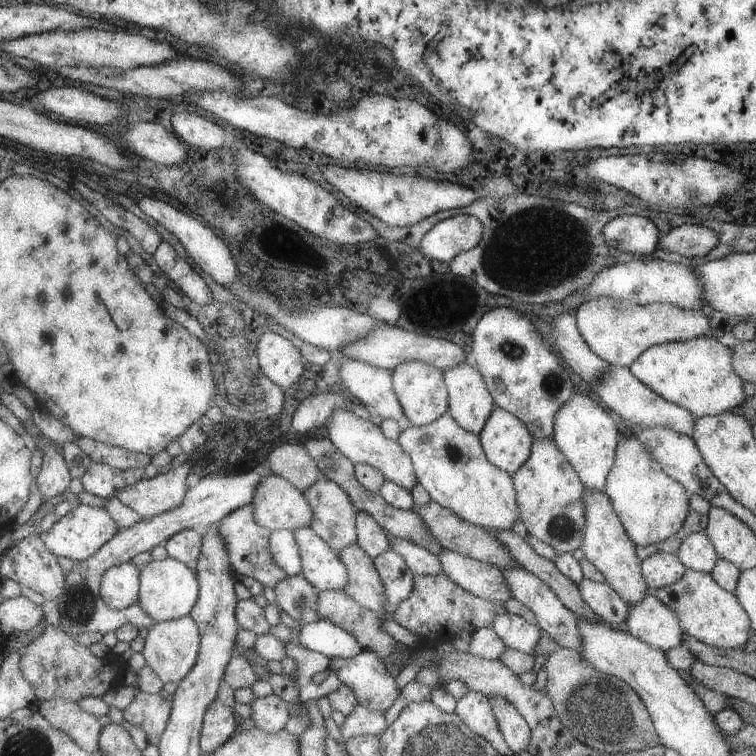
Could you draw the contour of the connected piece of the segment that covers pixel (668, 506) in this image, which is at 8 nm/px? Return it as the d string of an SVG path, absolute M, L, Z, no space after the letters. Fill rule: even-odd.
M631 434L628 438L620 438L619 436L614 464L608 473L604 494L609 498L624 532L635 547L657 544L674 536L684 524L684 519L690 510L689 495L685 488L679 482L673 481L667 474L664 474L663 470L650 458L645 448Z

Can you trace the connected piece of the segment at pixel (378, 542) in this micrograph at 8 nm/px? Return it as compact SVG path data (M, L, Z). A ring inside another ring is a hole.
M359 511L357 518L358 546L361 546L373 559L382 556L392 548L387 532L368 512Z

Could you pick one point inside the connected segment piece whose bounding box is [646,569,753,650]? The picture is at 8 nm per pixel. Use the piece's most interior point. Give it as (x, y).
(714, 617)

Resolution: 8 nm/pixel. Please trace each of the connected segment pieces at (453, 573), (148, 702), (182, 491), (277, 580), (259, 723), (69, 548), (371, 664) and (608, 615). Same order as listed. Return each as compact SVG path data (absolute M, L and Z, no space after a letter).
M448 549L439 559L444 574L478 598L504 604L512 597L508 582L496 567Z
M140 691L123 711L127 723L141 727L148 736L148 744L159 746L174 708L174 695L169 692Z
M182 463L156 477L127 486L117 494L117 498L143 519L151 519L169 513L185 502L190 489L187 487L189 474L191 464Z
M249 504L235 510L220 524L221 535L228 544L229 555L232 559L232 568L244 577L252 577L261 585L274 589L290 575L283 567L276 563L272 554L272 531L256 522L255 504Z
M274 693L265 698L258 698L252 705L252 720L256 727L267 733L279 733L292 717L289 706L289 702Z
M79 504L54 524L53 528L44 535L44 542L57 557L68 557L76 562L82 562L102 550L118 533L120 529L117 522L111 518L111 514L105 508L91 508Z
M365 649L358 656L349 659L330 658L329 668L333 670L342 683L356 692L360 705L369 711L385 713L395 704L397 696L402 695L397 678L391 674L386 662L375 651Z
M583 578L577 586L581 598L598 618L611 625L619 625L626 620L630 606L605 582Z

